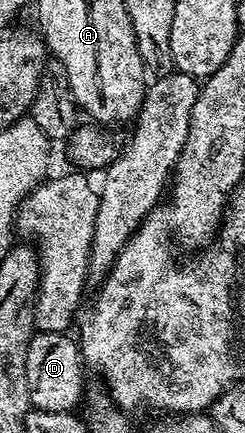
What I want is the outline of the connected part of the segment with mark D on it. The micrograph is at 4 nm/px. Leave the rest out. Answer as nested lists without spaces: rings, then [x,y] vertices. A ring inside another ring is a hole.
[[[34,332],[27,351],[27,375],[29,388],[33,391],[32,408],[34,409],[67,413],[76,410],[77,404],[78,406],[82,404],[83,394],[86,392],[86,370],[83,368],[83,358],[78,342],[74,338],[72,341],[69,336],[68,332]]]

